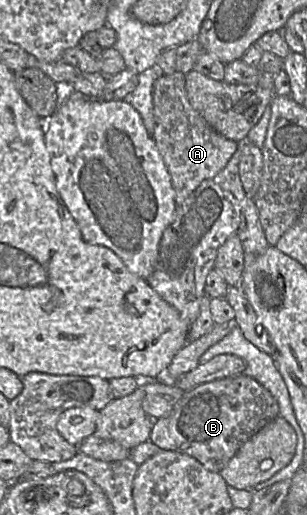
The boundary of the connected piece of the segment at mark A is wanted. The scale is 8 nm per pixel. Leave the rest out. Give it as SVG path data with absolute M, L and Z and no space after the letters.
M185 74L162 75L153 84L154 133L152 137L171 176L176 205L181 205L208 179L218 175L235 151L238 142L227 139L211 128L191 105L185 88Z

